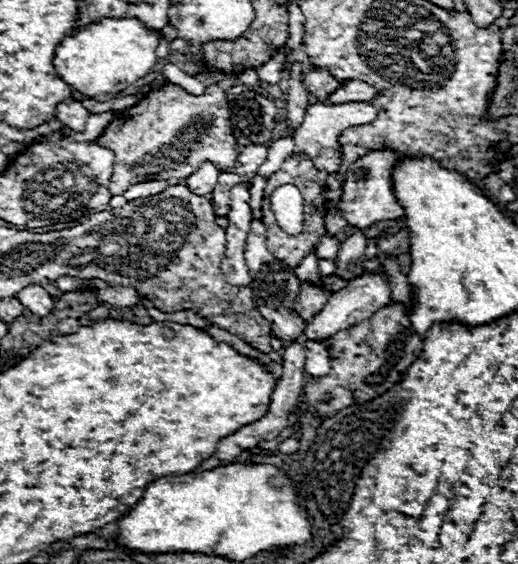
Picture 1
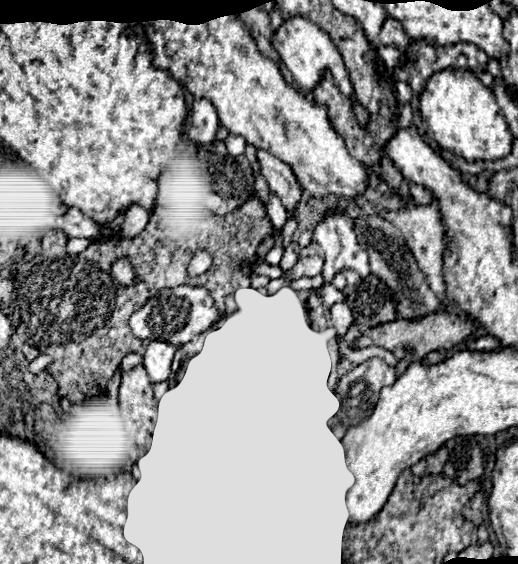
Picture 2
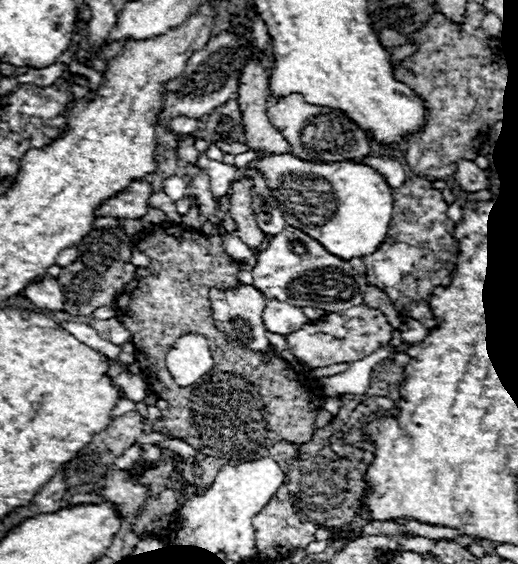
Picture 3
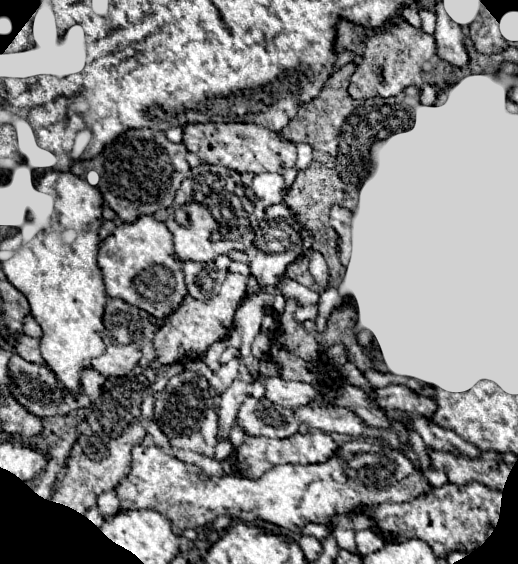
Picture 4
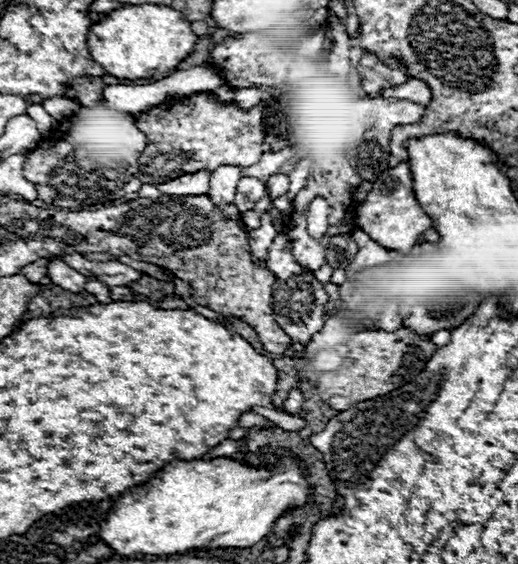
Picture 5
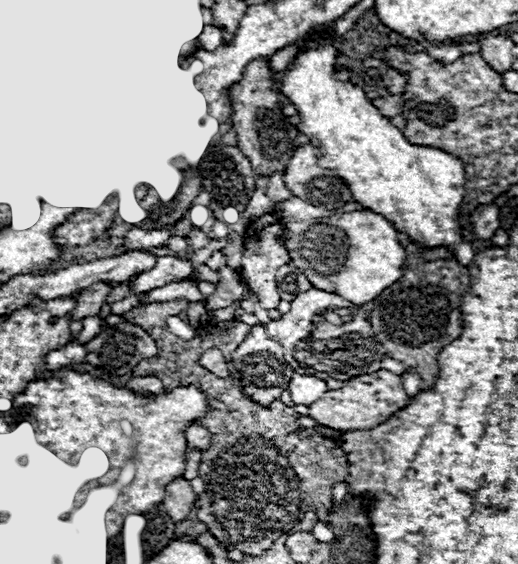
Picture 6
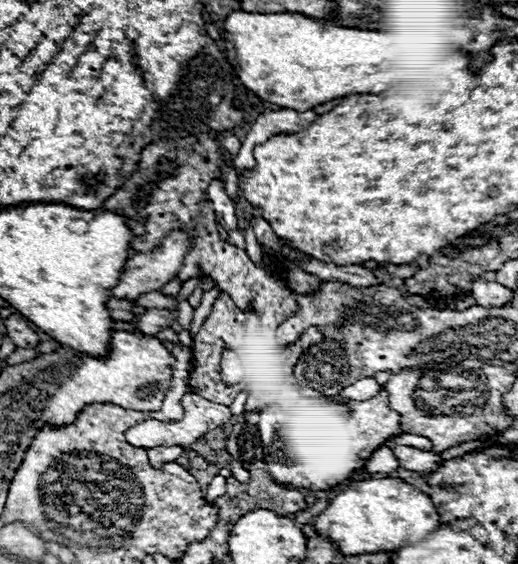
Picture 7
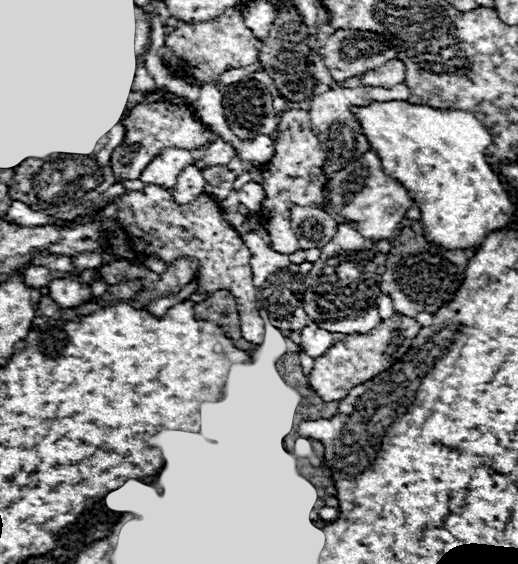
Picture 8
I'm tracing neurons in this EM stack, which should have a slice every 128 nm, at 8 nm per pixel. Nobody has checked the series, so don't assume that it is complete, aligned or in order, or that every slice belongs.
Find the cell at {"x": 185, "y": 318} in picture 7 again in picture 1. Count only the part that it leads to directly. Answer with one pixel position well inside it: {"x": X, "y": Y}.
{"x": 328, "y": 248}

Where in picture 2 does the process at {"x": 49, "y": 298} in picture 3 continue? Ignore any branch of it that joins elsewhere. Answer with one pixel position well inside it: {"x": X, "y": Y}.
{"x": 204, "y": 119}

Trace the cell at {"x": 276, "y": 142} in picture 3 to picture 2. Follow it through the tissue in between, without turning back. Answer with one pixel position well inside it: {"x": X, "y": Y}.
{"x": 410, "y": 341}

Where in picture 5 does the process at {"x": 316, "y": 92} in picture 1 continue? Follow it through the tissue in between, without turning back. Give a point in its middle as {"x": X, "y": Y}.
{"x": 375, "y": 75}

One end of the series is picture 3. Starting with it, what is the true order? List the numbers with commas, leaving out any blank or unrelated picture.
3, 2, 6, 4, 8, 5, 1, 7

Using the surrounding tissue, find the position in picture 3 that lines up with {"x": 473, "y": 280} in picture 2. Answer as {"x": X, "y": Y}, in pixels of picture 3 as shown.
{"x": 192, "y": 20}

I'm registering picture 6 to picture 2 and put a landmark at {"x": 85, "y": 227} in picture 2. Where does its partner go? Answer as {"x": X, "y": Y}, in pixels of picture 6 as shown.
{"x": 177, "y": 476}

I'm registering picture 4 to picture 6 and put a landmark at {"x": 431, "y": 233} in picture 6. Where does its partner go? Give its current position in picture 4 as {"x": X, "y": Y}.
{"x": 70, "y": 218}

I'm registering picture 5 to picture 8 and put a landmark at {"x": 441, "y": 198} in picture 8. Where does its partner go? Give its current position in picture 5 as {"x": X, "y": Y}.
{"x": 466, "y": 223}

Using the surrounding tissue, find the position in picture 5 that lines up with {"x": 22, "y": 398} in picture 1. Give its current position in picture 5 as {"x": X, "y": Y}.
{"x": 29, "y": 362}

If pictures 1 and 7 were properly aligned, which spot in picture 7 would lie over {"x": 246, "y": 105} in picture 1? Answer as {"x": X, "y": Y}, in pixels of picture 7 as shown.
{"x": 250, "y": 457}

